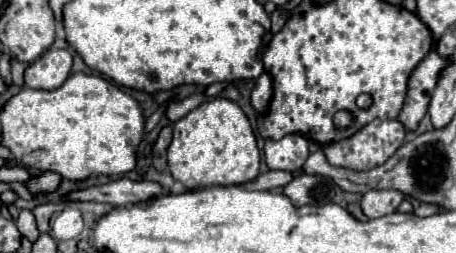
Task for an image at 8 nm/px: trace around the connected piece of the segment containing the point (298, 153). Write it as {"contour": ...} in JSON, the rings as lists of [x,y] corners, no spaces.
{"contour":[[[287,134],[281,140],[265,140],[265,162],[271,170],[293,172],[299,170],[307,156],[307,140],[301,134]]]}

